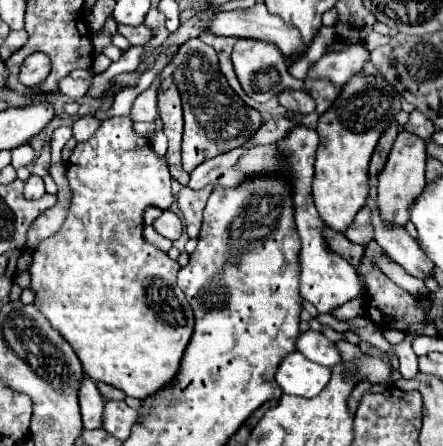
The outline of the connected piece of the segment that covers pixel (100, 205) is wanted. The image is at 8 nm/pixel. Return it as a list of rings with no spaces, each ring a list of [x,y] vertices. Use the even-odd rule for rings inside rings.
[[[112,117],[102,121],[92,139],[76,145],[68,159],[66,175],[72,189],[68,217],[56,235],[38,245],[28,269],[30,289],[36,295],[34,307],[70,343],[92,381],[114,385],[136,399],[148,397],[178,373],[182,353],[194,329],[192,307],[176,285],[178,261],[150,245],[142,235],[144,209],[148,205],[170,207],[174,201],[168,161],[152,149],[146,137],[134,131],[128,117]]]

